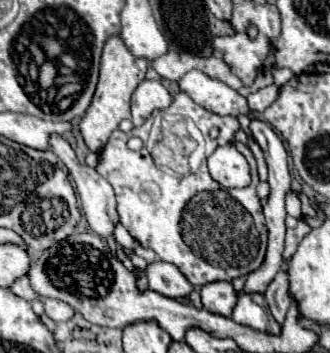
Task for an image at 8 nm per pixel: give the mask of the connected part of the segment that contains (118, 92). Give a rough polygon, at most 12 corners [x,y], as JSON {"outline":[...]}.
{"outline":[[106,41],[82,137],[98,153],[146,79],[148,59]]}

